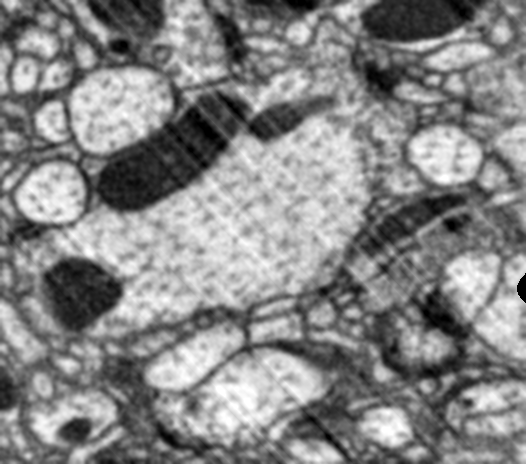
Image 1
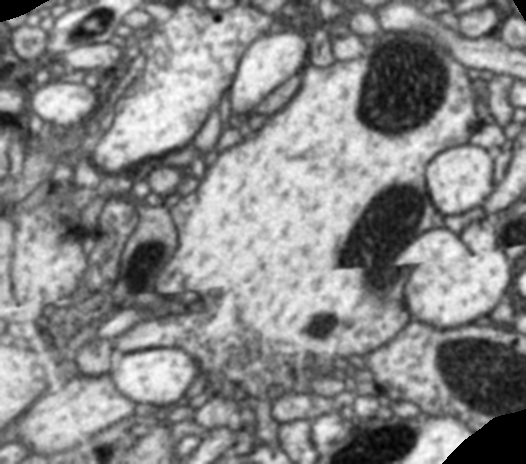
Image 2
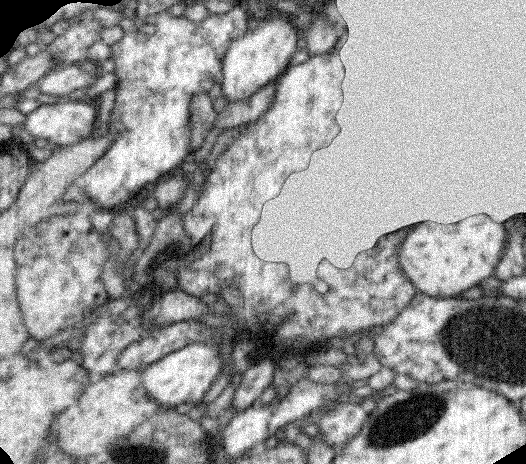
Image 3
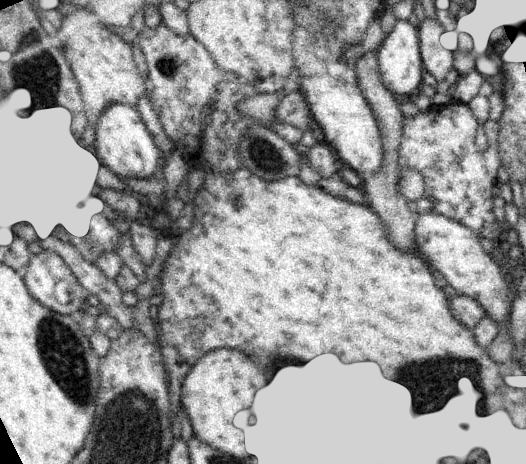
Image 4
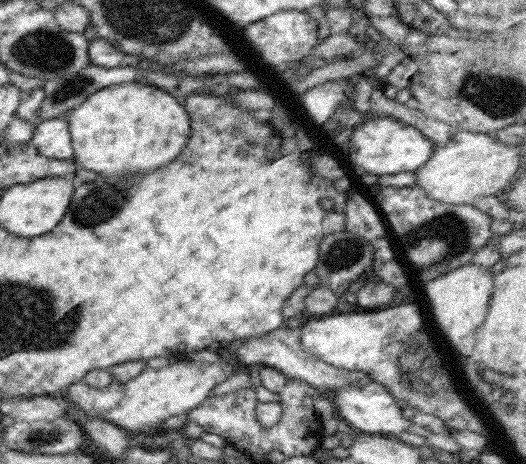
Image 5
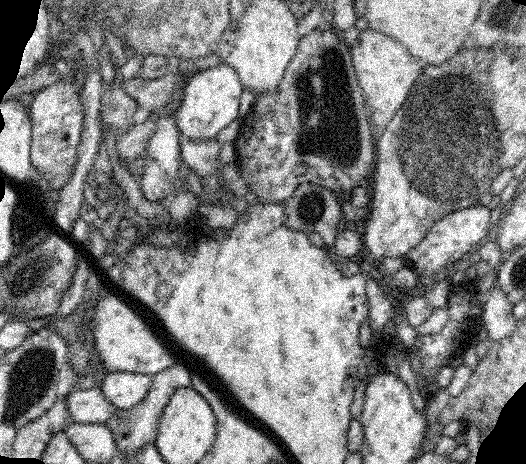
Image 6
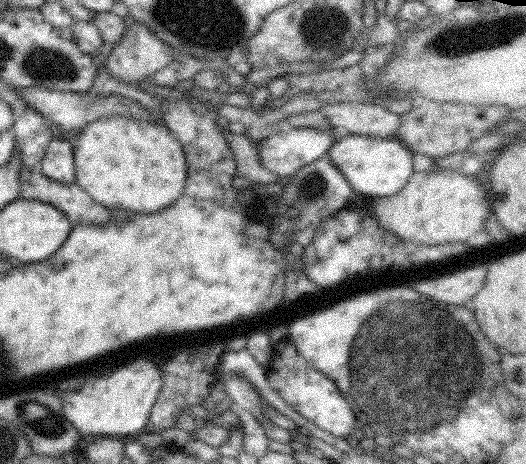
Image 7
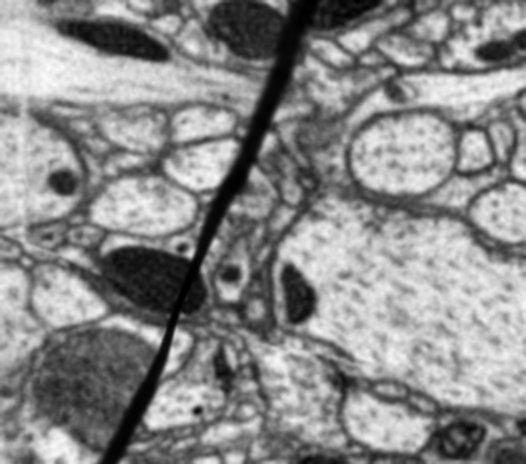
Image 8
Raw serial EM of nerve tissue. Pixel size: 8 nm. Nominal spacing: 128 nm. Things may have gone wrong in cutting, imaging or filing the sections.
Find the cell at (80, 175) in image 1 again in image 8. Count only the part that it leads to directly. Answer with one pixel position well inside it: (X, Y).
(514, 214)

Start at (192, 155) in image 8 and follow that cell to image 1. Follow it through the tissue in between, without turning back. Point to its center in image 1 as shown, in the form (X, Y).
(446, 156)

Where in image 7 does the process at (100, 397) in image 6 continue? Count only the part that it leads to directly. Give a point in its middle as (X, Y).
(31, 132)

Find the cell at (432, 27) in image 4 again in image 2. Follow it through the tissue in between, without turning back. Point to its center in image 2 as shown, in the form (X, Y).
(103, 56)

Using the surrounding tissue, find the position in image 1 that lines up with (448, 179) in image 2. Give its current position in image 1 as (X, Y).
(58, 199)

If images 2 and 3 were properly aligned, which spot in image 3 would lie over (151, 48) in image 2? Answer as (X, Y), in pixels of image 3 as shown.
(136, 66)

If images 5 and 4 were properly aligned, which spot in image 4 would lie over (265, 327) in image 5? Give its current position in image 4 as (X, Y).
(371, 202)

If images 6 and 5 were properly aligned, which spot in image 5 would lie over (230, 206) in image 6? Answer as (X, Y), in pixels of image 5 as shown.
(320, 179)

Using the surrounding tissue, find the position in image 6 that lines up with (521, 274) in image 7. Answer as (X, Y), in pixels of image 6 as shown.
(405, 7)

